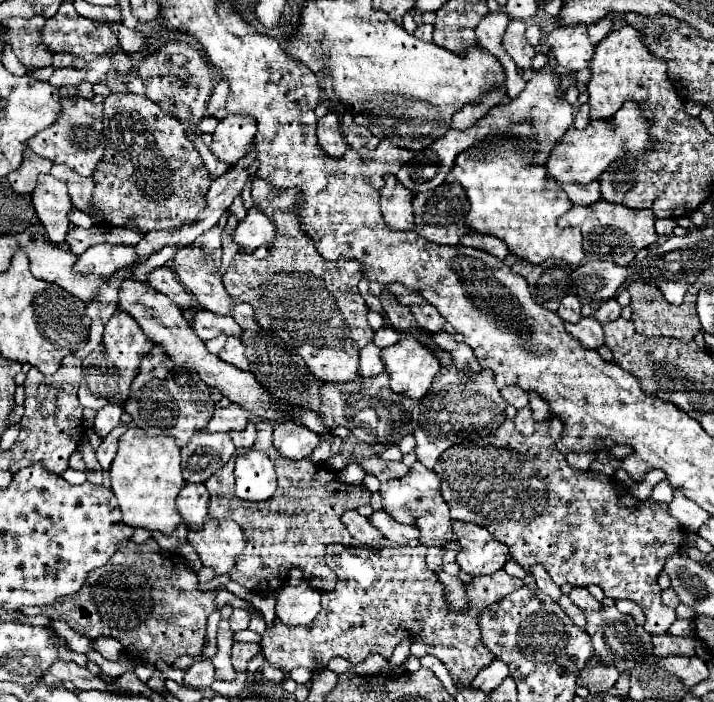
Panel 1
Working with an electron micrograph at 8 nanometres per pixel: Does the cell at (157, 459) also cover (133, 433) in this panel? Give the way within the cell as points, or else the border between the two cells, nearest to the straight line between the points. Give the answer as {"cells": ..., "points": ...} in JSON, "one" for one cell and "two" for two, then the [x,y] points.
{"cells":"one","points":[[143,450]]}

